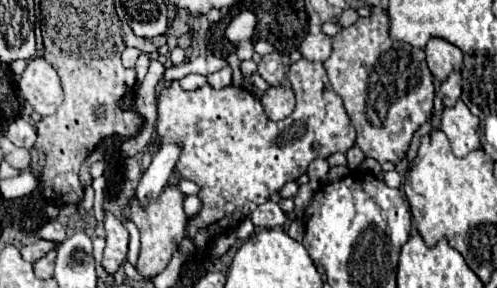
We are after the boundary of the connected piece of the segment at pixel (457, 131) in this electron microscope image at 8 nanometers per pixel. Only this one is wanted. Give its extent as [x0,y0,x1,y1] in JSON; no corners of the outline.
[440,100,480,158]

